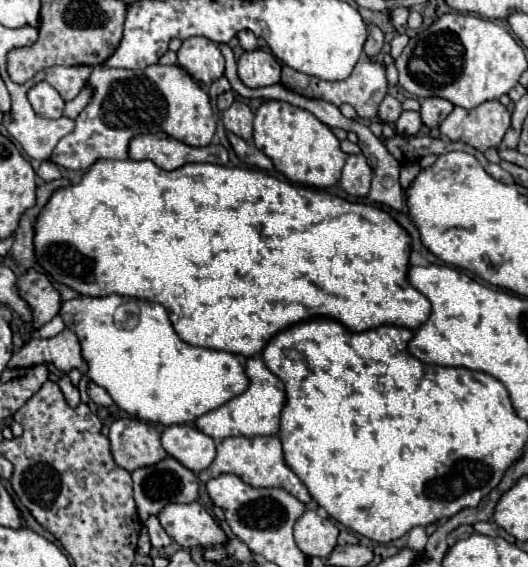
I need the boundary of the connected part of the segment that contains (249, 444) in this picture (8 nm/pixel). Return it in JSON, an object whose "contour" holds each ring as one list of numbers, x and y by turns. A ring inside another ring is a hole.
{"contour":[[232,436,232,438,224,438,218,444,218,454,216,454,214,462,204,472,200,472,198,476,200,476,202,482,208,482,210,478,216,478,220,474,236,474,238,478,242,478,250,486,262,486,262,488,276,486,276,488,284,488,294,498,298,498,302,504,310,504,312,502,306,486,286,466,284,454,282,454,282,444,280,444,278,436,254,436,254,438]]}

